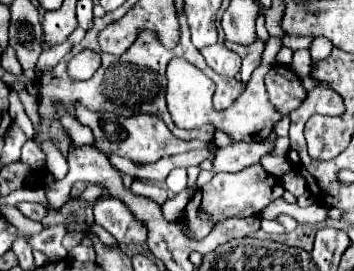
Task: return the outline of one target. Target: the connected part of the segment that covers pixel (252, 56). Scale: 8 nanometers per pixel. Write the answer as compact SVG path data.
M225 41L225 47L227 49L231 49L231 51L235 51L241 59L243 59L243 65L241 65L241 81L243 81L243 85L247 85L249 83L249 77L251 77L251 73L253 73L253 69L259 65L259 61L261 61L261 53L263 53L263 49L265 49L265 43L263 41L255 41L255 45L247 45L247 47L241 47L241 45L235 45L235 43L229 43L229 41Z

